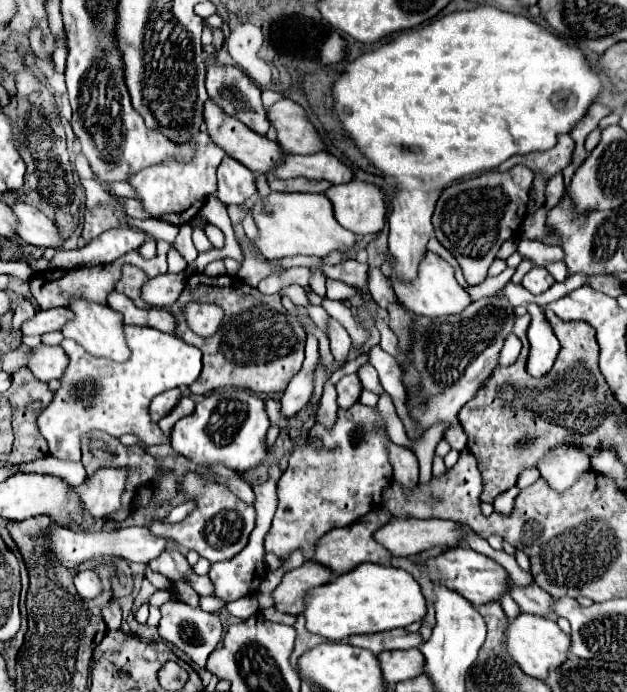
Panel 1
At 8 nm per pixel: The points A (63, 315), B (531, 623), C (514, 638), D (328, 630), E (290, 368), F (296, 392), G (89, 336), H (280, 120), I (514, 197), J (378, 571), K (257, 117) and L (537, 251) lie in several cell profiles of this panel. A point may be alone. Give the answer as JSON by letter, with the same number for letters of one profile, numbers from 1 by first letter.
{"A":1,"B":2,"C":2,"D":3,"E":4,"F":5,"G":6,"H":7,"I":8,"J":3,"K":9,"L":10}

